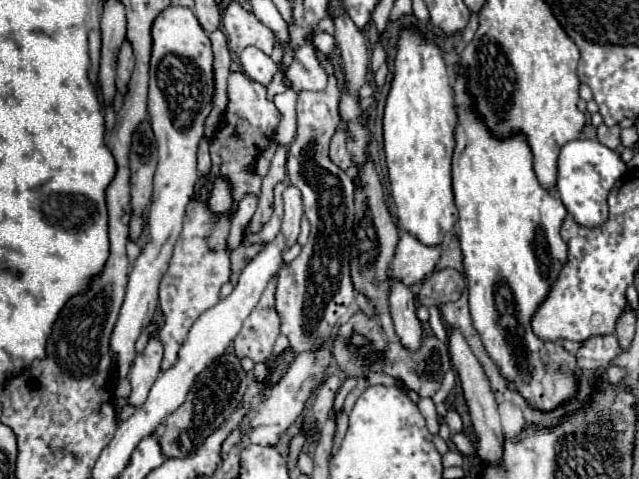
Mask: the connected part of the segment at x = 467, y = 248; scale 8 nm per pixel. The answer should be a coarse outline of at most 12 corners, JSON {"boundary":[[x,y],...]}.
{"boundary":[[456,66],[470,316],[508,388],[552,412],[582,370],[532,316],[568,262],[566,208]]}

